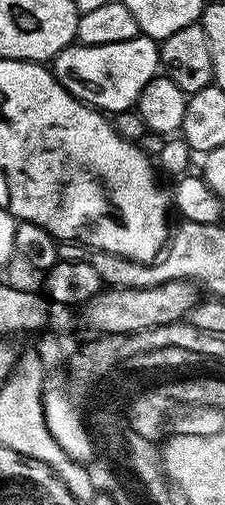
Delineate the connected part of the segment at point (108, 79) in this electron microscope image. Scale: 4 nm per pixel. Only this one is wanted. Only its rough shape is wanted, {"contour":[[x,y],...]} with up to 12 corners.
{"contour":[[141,33],[116,45],[75,41],[56,81],[103,113],[129,111],[159,74]]}

